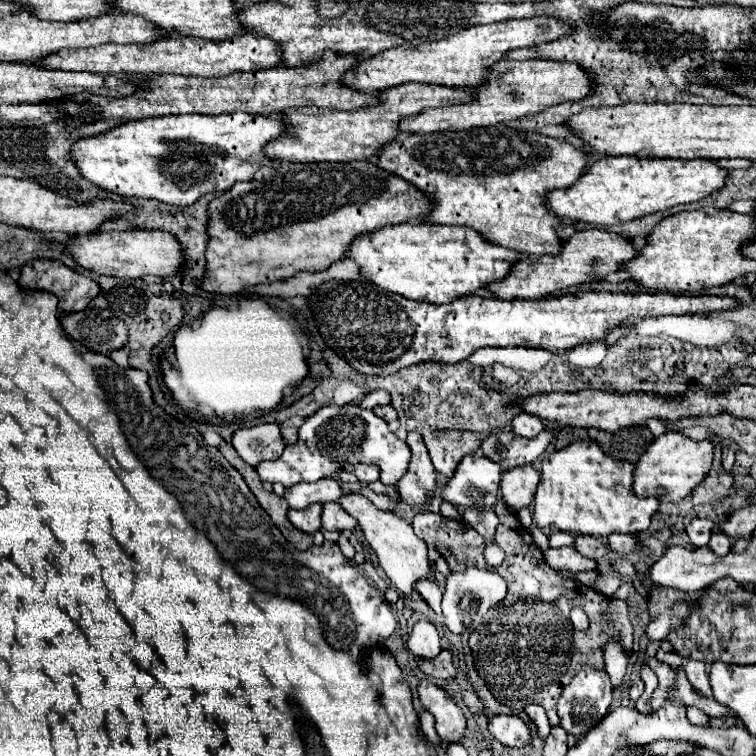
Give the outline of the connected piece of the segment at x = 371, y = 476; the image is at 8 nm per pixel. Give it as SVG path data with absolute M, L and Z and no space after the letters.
M354 464L352 468L346 468L346 470L356 474L360 482L368 482L368 484L380 478L380 468L376 468L376 464Z

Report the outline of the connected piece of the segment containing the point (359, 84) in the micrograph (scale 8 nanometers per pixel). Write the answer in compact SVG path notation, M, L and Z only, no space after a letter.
M520 18L520 20L504 20L492 24L480 24L472 28L464 28L458 34L452 34L444 40L420 44L420 46L396 46L378 52L376 56L358 62L350 70L344 72L344 86L360 90L360 92L378 92L382 88L392 88L404 82L424 82L424 84L446 84L450 88L464 88L464 86L478 86L484 76L486 68L500 60L500 56L512 48L528 48L538 46L548 40L556 40L568 32L568 26L548 18Z

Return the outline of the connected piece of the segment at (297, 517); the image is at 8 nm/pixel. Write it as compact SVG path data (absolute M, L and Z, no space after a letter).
M310 504L304 510L288 510L288 520L302 532L316 532L320 528L320 508L322 504Z

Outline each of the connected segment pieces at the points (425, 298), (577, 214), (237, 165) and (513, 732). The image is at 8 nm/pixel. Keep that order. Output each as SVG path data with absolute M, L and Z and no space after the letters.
M420 222L384 226L380 230L356 236L350 242L344 258L356 262L360 266L360 276L382 290L400 294L408 300L448 304L504 278L520 254L486 242L472 228L432 226Z
M612 156L594 160L572 186L548 192L546 202L564 222L614 226L676 204L702 200L724 186L724 178L726 170L710 160L634 160L634 156Z
M246 112L218 114L218 116L178 114L178 116L146 118L136 122L124 122L102 134L78 140L70 150L70 158L74 160L82 178L118 196L154 198L172 206L190 206L208 192L222 192L232 188L240 180L250 180L260 166L270 164L270 158L262 154L262 146L268 144L268 140L280 136L282 130L284 124L280 118L254 116Z
M504 714L494 716L490 718L488 730L496 740L512 748L524 748L526 744L532 742L530 726L520 716L504 716Z

